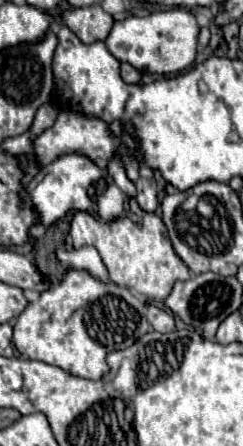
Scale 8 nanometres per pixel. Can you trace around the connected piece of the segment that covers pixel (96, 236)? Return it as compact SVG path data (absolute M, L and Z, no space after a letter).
M134 199L128 201L124 215L112 221L100 221L86 211L78 211L72 219L70 237L74 241L74 249L80 249L84 245L98 249L104 265L108 267L112 283L134 289L154 301L164 301L176 281L190 277L190 269L172 249L162 219L156 213L142 211Z

